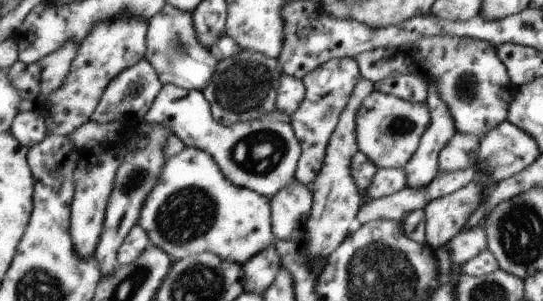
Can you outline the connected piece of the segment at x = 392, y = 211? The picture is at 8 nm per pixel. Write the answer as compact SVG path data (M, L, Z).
M402 188L390 196L384 198L372 198L362 204L362 210L358 212L356 226L362 226L370 220L404 220L414 210L424 210L428 202L426 188Z

